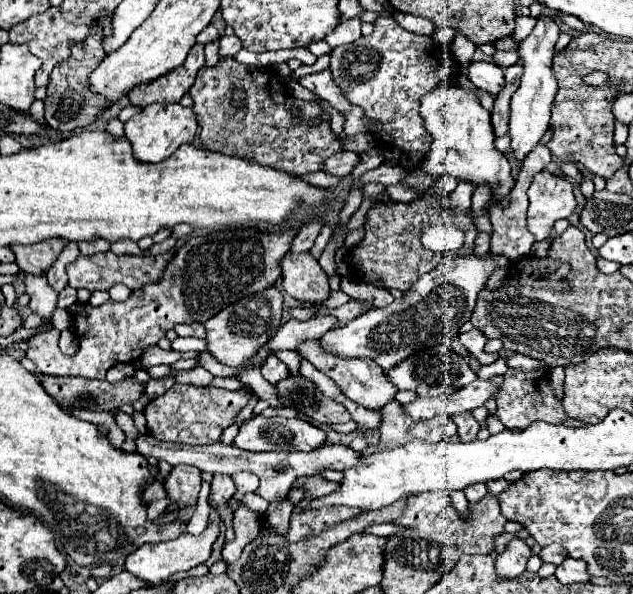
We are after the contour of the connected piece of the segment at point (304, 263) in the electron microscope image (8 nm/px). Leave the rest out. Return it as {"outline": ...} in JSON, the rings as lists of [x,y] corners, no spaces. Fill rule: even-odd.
{"outline":[[[286,254],[280,262],[284,290],[296,300],[320,306],[330,298],[330,284],[318,260],[306,254]]]}

